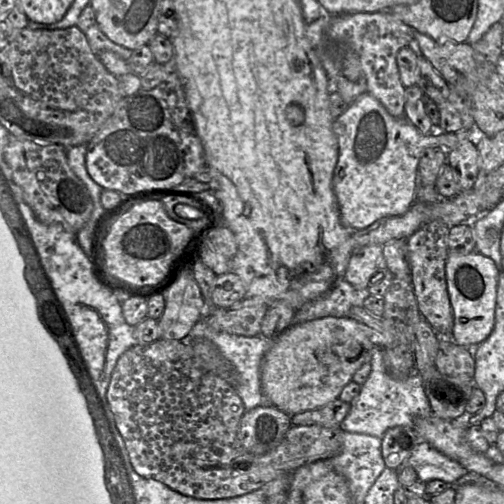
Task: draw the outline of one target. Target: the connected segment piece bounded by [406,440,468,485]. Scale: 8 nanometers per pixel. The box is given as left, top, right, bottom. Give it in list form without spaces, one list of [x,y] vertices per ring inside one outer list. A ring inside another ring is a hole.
[[[424,440],[412,450],[406,459],[406,464],[416,471],[418,480],[424,483],[438,479],[451,485],[468,473],[458,462],[442,454]]]

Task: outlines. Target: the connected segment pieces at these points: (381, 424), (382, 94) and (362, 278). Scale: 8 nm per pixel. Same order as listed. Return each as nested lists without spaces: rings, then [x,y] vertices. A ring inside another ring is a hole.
[[[381,347],[373,349],[371,367],[367,380],[361,385],[359,395],[350,402],[350,411],[340,424],[342,431],[382,438],[390,428],[397,426],[414,428],[417,419],[432,415],[419,374],[412,374],[401,381],[393,379],[387,372]]]
[[[389,11],[330,15],[332,16],[327,29],[327,39],[333,51],[334,64],[337,69],[336,76],[344,76],[348,79],[364,77],[367,83],[367,93],[376,98],[391,116],[395,118],[405,117],[405,87],[400,79],[396,54],[401,48],[411,48],[420,52],[415,41],[415,30]]]
[[[365,246],[353,251],[343,279],[357,291],[367,291],[371,278],[384,269],[386,269],[386,263],[382,246]]]

